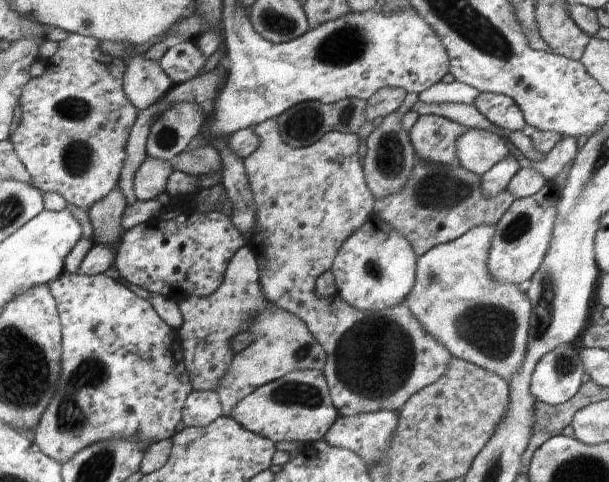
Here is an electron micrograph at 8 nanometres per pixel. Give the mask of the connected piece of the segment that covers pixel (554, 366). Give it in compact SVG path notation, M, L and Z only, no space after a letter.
M564 344L540 358L531 375L534 399L555 406L575 397L585 373L577 351L571 344Z

